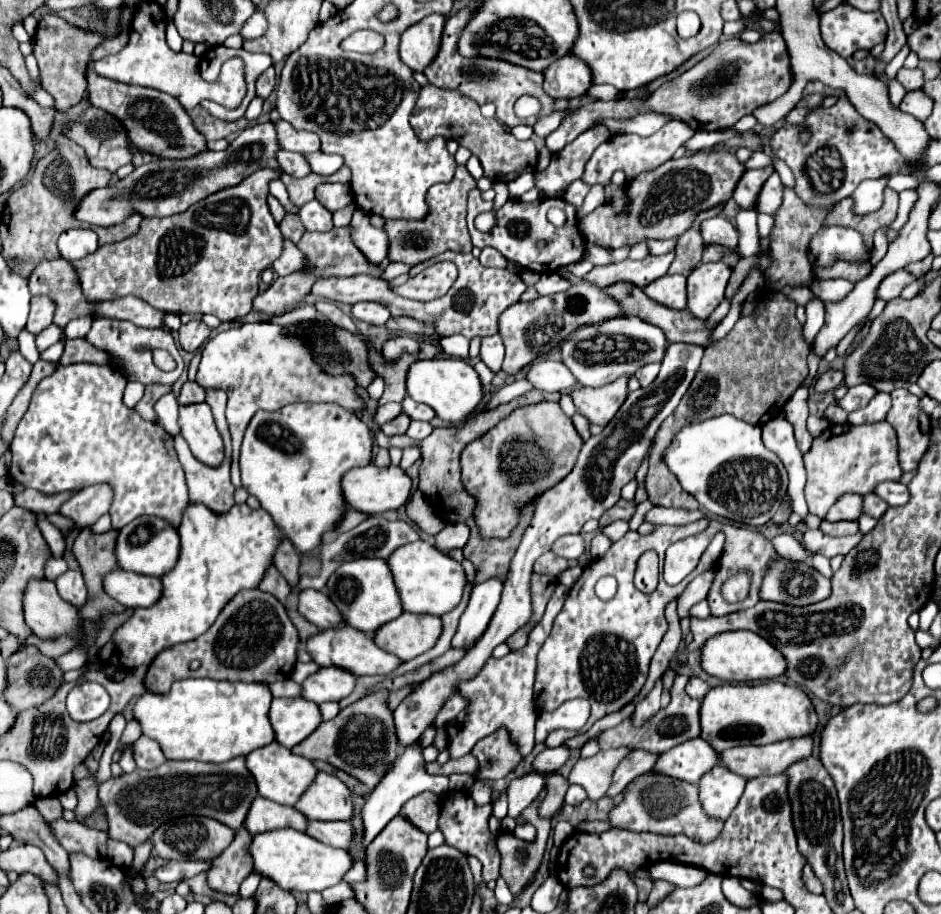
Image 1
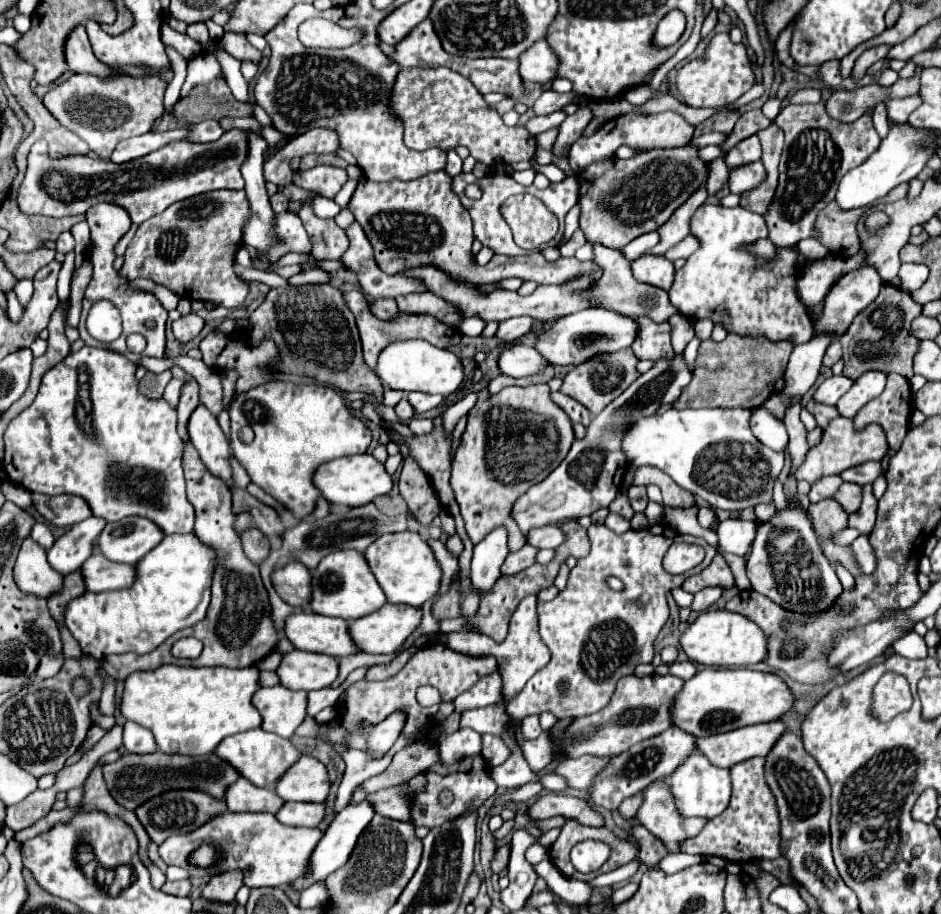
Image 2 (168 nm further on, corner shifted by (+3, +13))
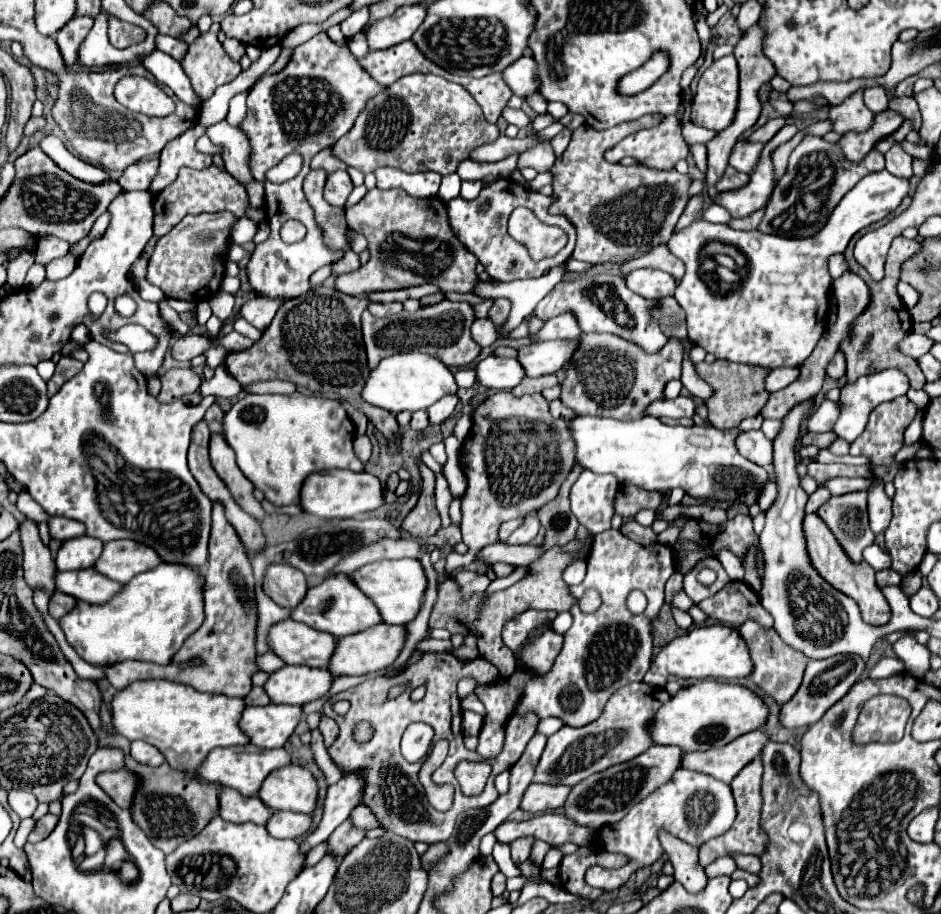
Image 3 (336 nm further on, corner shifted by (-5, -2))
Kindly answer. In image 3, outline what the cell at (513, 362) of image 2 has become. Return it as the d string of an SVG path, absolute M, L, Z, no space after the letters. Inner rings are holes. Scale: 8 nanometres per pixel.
M487 356L477 366L477 380L491 390L511 390L525 378L525 368L515 358Z

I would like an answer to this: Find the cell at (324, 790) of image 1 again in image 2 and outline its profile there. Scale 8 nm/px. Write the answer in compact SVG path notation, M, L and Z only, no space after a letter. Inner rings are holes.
M301 755L277 781L275 791L283 801L323 803L329 793L327 769L311 755Z

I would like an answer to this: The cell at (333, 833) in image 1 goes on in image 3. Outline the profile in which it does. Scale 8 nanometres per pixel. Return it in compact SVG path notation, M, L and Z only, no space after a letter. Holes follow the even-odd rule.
M275 812L267 822L267 832L275 838L299 838L305 836L309 828L311 816L297 812Z

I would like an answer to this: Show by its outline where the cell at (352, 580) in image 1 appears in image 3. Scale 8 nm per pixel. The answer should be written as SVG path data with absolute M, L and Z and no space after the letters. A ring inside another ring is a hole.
M345 574L329 576L319 586L309 588L305 600L291 612L291 618L297 622L303 622L315 630L329 632L337 638L363 632L369 626L375 626L381 622L381 614L377 612L377 606L365 596L365 592L361 592L357 588L357 584L353 584L353 578L345 576Z

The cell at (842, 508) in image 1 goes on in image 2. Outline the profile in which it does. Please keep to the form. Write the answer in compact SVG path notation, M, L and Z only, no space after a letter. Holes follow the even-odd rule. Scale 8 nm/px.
M829 475L829 477L817 479L817 481L811 485L809 501L811 501L811 503L817 503L817 501L821 501L821 499L833 497L833 493L839 489L839 485L841 485L841 477L839 477L839 475Z

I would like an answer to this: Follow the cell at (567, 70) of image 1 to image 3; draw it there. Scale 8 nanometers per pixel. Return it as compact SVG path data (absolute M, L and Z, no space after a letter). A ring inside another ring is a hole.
M529 48L523 52L523 56L515 64L511 64L503 72L503 80L513 90L513 94L517 94L521 98L527 98L527 96L539 92L537 62L533 60L533 54L529 52Z

